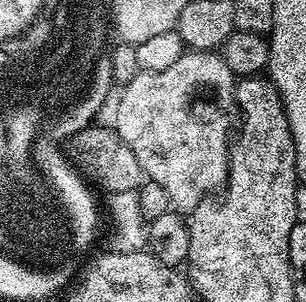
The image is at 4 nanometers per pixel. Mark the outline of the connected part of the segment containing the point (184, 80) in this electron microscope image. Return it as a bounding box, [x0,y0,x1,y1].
[114,49,237,212]

